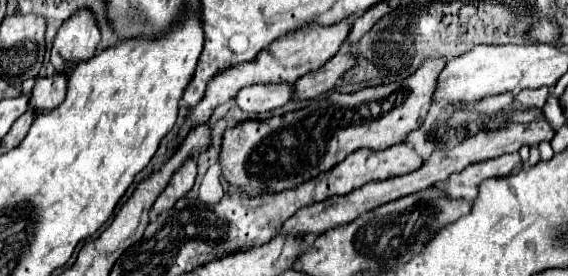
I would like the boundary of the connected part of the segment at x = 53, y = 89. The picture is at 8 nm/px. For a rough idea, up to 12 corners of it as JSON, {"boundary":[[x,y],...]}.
{"boundary":[[67,74],[37,78],[31,106],[55,108],[67,92]]}

